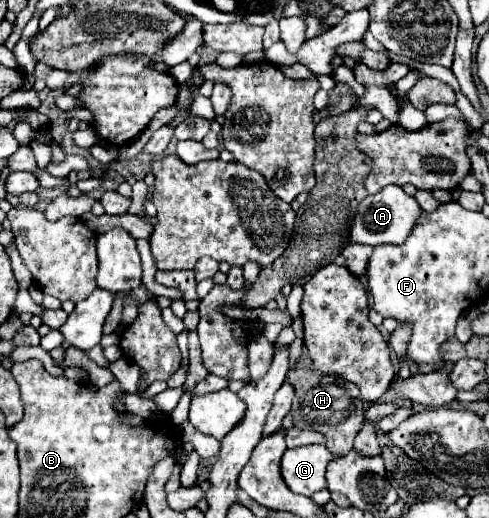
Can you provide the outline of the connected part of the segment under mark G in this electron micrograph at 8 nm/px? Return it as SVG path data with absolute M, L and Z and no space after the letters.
M325 445L287 449L281 459L281 477L293 493L311 497L327 487L325 471L331 459L333 455L325 449Z

